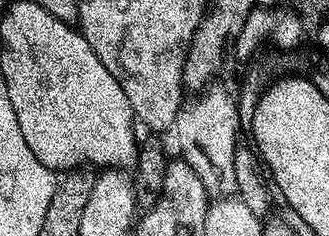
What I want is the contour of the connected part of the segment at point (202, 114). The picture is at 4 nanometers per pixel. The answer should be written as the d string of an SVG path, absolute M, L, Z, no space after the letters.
M210 83L196 94L194 101L186 100L182 104L175 134L177 133L177 145L181 148L180 160L186 161L199 175L203 187L209 192L210 198L224 199L236 194L235 183L235 151L239 144L237 133L242 132L240 115L237 110L237 98L231 92L228 93L218 83Z

